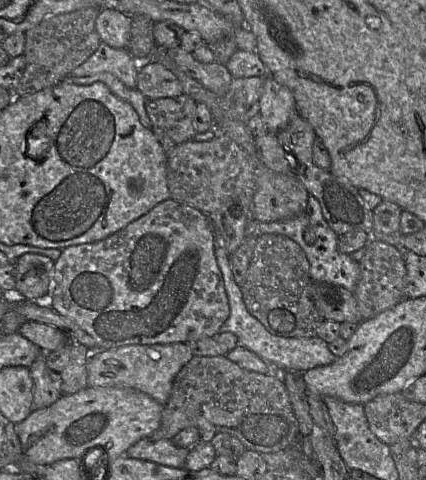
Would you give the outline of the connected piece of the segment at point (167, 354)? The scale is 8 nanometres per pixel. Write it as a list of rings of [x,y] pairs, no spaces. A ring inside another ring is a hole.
[[[186,343],[128,345],[92,352],[87,363],[88,387],[125,386],[146,393],[165,406],[176,375],[193,357]]]

